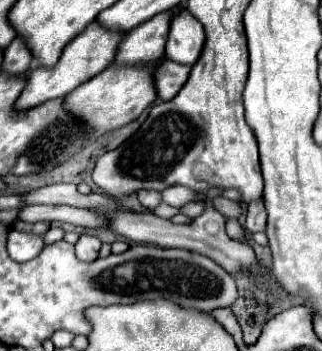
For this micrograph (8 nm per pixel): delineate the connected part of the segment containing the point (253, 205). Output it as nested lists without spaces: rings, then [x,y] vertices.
[[[263,197],[255,199],[249,203],[247,207],[247,221],[245,221],[245,231],[265,231],[265,223],[267,223],[267,213],[263,207]]]

